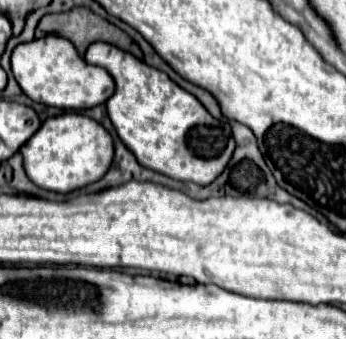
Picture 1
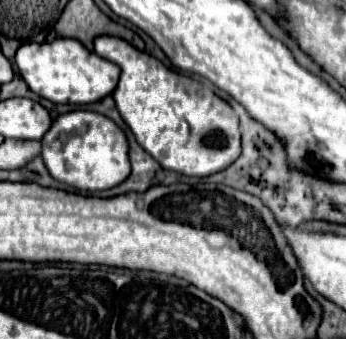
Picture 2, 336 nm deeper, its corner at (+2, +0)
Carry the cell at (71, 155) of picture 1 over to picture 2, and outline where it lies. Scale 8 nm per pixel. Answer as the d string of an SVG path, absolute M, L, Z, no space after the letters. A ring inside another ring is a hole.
M71 111L59 115L43 137L41 157L49 173L79 191L103 191L119 185L131 173L129 143L125 133L105 115L93 111Z

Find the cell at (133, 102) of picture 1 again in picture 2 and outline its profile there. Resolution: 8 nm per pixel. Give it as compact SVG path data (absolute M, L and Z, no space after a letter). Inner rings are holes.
M97 37L95 53L121 67L121 79L113 91L117 109L139 145L147 149L163 169L207 177L227 169L239 157L239 117L231 105L209 87L171 71L159 59L135 49L121 37Z

